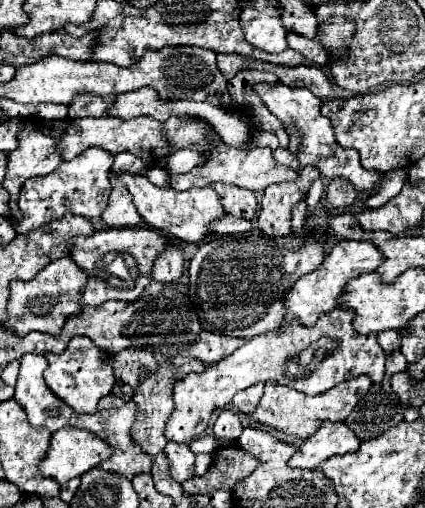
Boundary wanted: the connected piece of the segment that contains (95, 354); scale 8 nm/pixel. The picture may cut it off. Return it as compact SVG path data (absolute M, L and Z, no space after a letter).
M73 337L71 343L67 345L67 351L63 351L59 355L45 353L45 359L49 363L49 367L45 371L45 383L57 397L67 401L77 413L95 413L97 401L105 395L109 395L117 381L107 353L101 351L99 347L95 347L89 337Z

